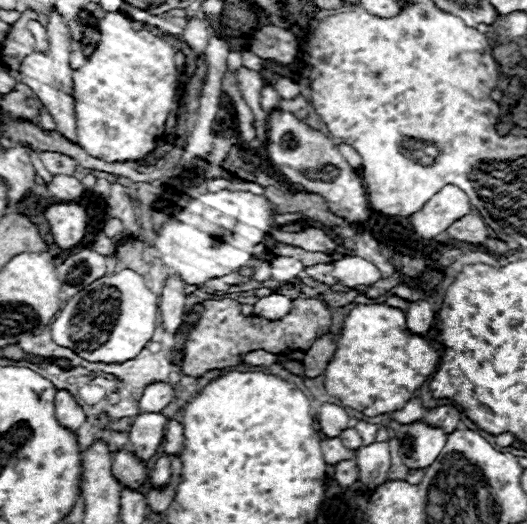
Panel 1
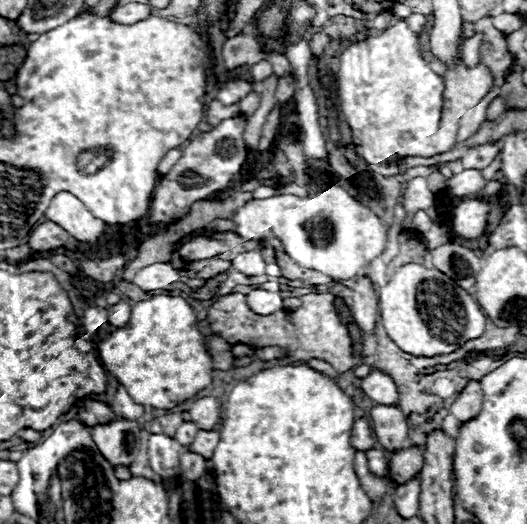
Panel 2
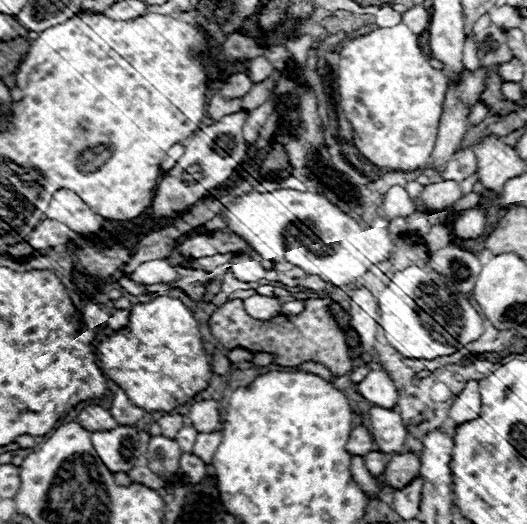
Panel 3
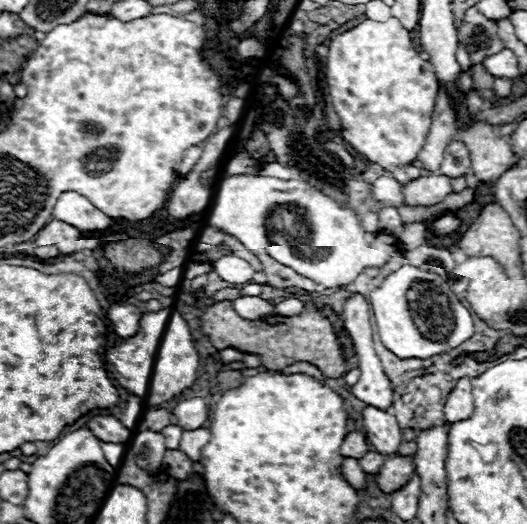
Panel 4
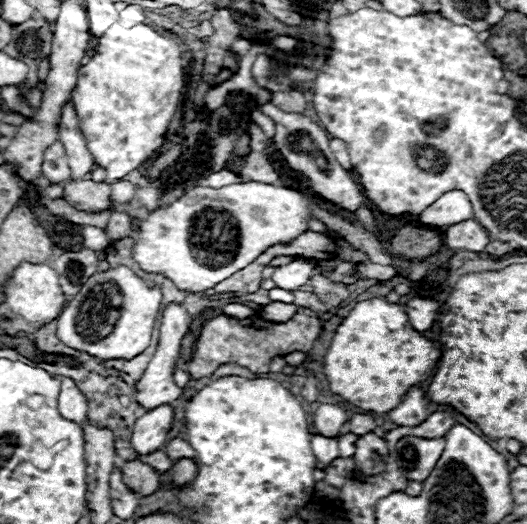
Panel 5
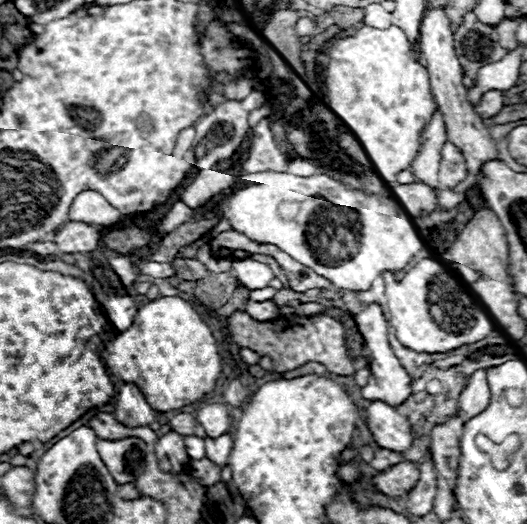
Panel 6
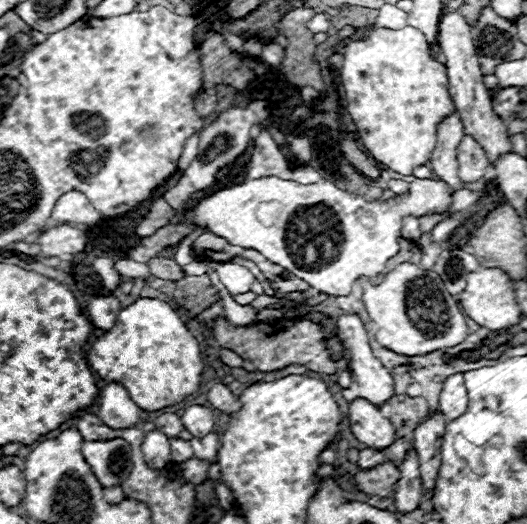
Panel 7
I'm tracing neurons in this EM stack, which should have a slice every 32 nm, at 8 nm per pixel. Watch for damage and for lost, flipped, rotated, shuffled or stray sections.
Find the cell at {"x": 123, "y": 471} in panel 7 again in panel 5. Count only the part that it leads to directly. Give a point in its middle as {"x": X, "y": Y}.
{"x": 415, "y": 456}

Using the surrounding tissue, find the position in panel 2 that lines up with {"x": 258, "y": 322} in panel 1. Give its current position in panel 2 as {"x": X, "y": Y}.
{"x": 279, "y": 315}

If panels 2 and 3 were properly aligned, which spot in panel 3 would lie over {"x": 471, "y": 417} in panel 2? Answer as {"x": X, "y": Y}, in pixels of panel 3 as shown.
{"x": 469, "y": 421}

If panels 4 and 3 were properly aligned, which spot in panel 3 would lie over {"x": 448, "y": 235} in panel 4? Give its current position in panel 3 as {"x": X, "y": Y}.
{"x": 473, "y": 235}

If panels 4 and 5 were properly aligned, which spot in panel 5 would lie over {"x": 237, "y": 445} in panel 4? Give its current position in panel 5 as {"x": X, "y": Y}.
{"x": 286, "y": 450}

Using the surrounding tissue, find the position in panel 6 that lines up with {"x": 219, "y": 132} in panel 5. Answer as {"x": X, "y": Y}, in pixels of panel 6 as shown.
{"x": 302, "y": 123}

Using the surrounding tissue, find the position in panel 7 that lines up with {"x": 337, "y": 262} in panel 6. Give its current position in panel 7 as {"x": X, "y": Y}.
{"x": 317, "y": 266}

